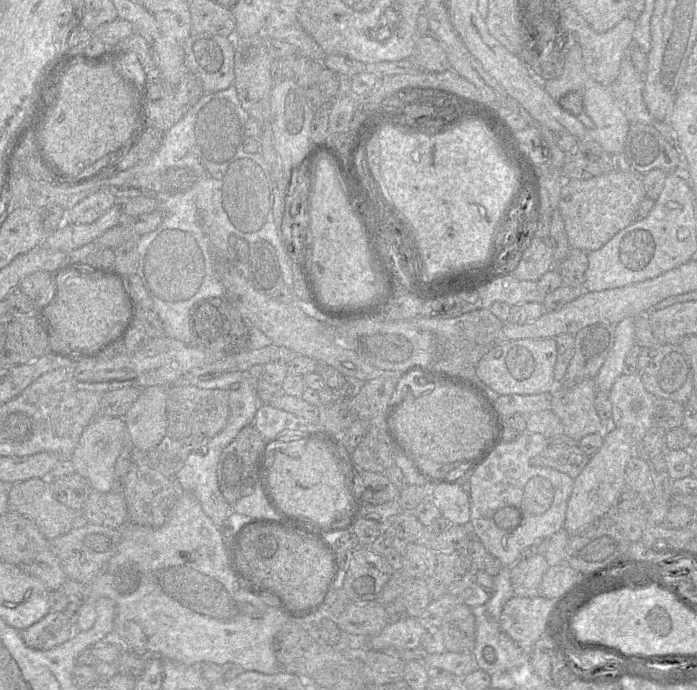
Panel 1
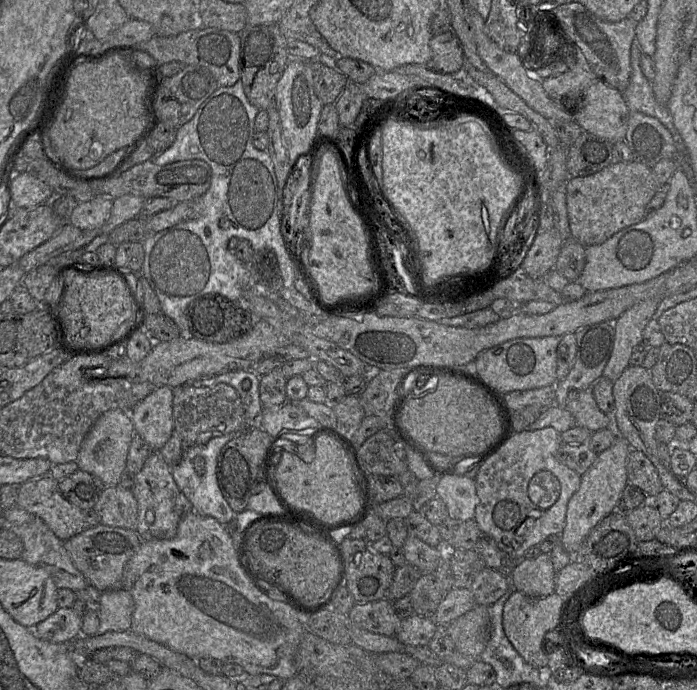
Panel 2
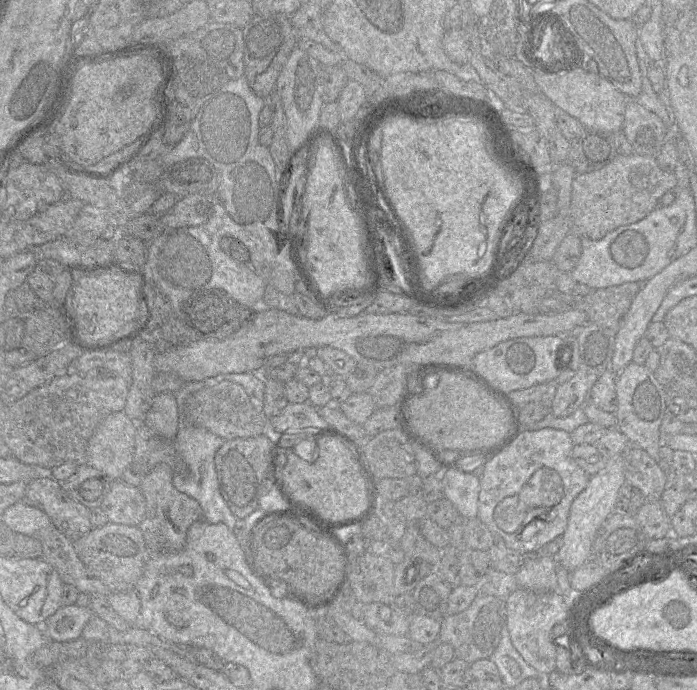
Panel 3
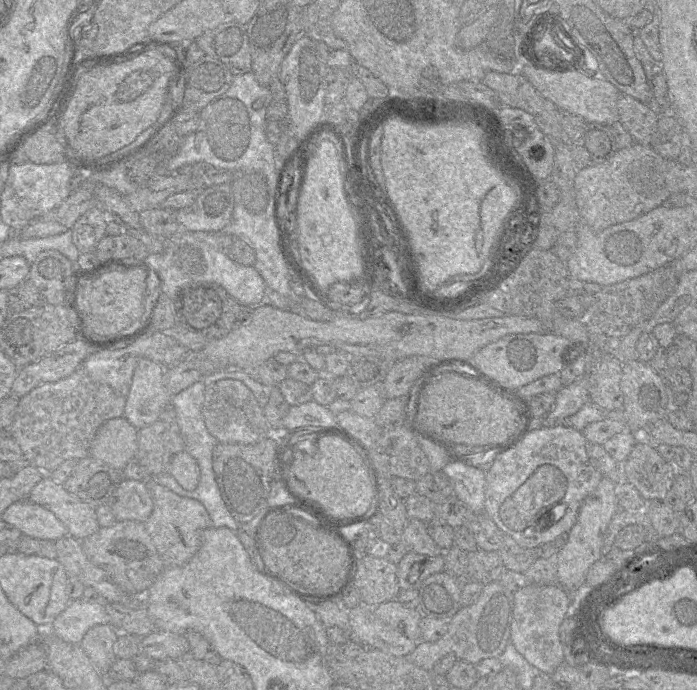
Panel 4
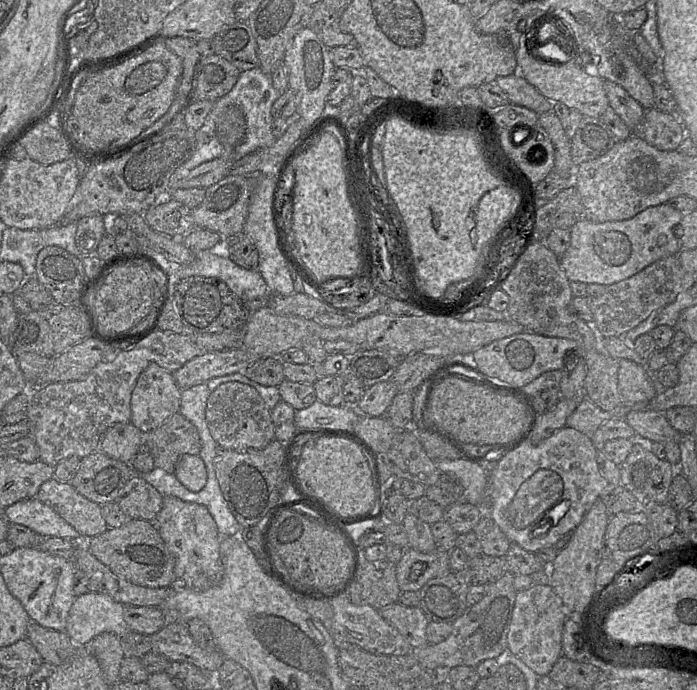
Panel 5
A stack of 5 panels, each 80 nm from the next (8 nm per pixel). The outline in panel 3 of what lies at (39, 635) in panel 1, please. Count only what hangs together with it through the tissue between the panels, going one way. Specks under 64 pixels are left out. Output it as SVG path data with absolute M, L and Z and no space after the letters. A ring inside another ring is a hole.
M62 606L45 621L46 637L55 642L76 640L92 615L89 607Z

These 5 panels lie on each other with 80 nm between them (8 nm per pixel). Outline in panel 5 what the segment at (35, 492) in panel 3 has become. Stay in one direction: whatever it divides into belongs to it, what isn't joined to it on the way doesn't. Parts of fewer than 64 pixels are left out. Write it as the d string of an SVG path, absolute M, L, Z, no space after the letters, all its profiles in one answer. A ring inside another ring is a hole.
M53 477L40 486L35 498L51 507L82 539L90 539L108 529L101 506L79 494L69 482L60 482Z

